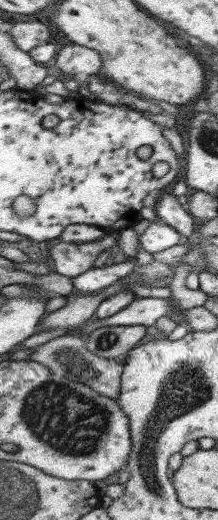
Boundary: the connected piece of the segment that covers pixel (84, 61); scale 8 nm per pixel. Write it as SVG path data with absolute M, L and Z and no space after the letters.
M75 43L65 45L55 58L55 64L65 74L73 74L77 79L87 75L103 75L104 62L98 50Z

